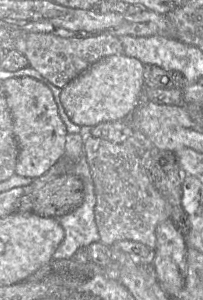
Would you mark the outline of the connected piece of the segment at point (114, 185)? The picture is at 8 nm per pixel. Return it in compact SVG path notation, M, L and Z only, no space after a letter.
M137 130L122 143L112 143L86 132L83 152L94 184L94 215L100 242L110 247L116 241L132 240L155 249L156 227L171 219L171 206L155 188L149 174L149 162L155 152L152 142Z

